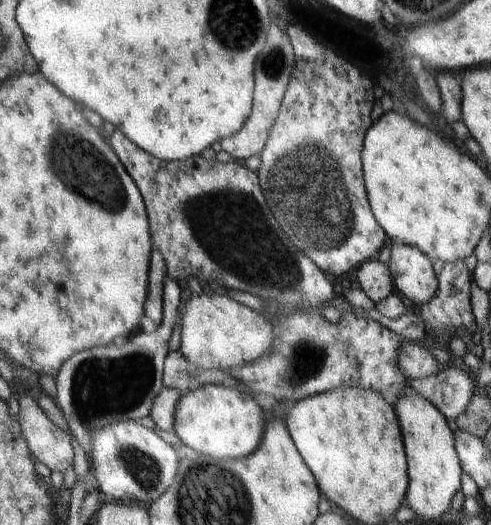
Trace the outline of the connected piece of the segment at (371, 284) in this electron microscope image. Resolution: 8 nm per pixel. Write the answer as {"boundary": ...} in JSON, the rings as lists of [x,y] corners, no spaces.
{"boundary":[[[377,258],[366,261],[359,267],[357,282],[361,290],[374,303],[387,299],[387,296],[394,290],[388,267]]]}

